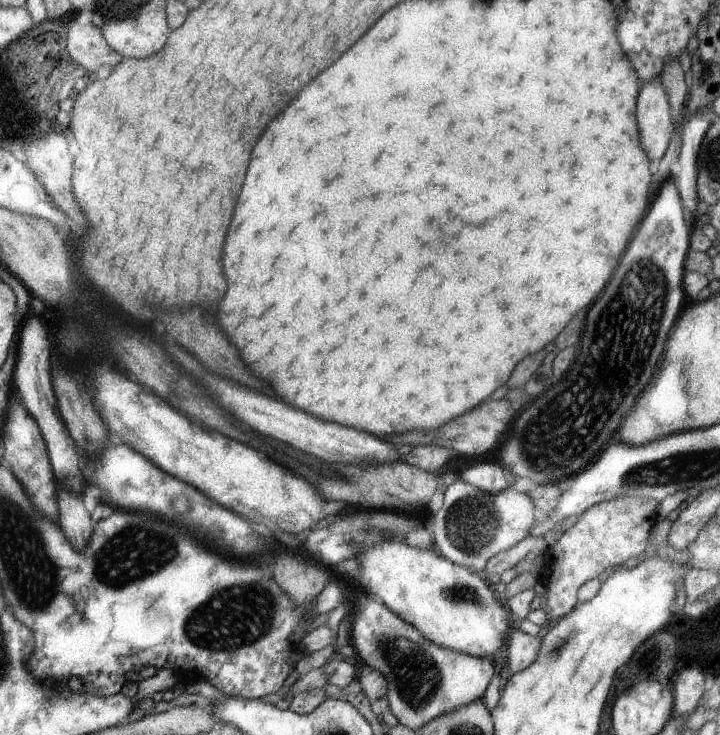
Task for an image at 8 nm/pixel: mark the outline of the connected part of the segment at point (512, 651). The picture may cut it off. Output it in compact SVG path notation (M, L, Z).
M513 630L508 636L508 667L512 668L511 672L517 674L529 668L536 663L540 648L541 639L524 634L521 630Z

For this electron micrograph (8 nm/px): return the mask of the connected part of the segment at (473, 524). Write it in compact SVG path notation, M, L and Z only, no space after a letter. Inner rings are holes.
M460 479L448 485L442 508L430 517L430 532L435 539L436 552L444 559L456 565L468 566L468 569L476 570L476 573L484 573L487 563L496 554L511 550L529 537L528 534L531 534L532 526L535 525L535 512L534 499L528 492L519 492L516 484L508 490L502 490L500 494L488 494Z

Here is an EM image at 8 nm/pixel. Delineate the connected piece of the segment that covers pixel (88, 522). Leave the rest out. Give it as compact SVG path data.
M58 486L58 526L62 528L68 540L76 549L84 551L91 540L95 526L91 514L84 508L83 498L70 494Z

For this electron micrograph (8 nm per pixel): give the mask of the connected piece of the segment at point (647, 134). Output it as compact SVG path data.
M660 77L642 82L639 90L638 119L643 150L653 162L661 161L667 153L668 142L674 136L674 115L670 96Z

